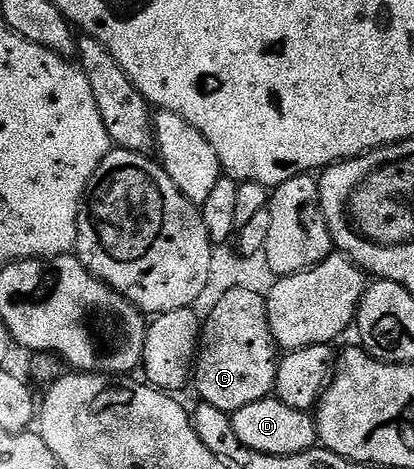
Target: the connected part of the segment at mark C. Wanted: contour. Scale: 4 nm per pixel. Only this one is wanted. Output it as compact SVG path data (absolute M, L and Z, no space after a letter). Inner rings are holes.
M249 286L236 287L213 300L214 308L210 316L205 316L200 327L200 346L196 356L196 366L192 372L193 386L198 386L198 399L208 405L216 405L216 409L233 413L244 409L244 405L252 405L252 401L267 398L274 390L280 348L274 342L272 329L268 325L266 312L266 296L260 295L255 288Z

